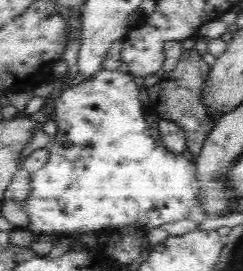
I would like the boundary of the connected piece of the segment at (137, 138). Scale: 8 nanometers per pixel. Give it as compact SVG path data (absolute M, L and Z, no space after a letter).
M104 68L96 72L95 76L91 76L91 78L85 79L75 84L75 86L61 91L60 96L54 100L53 120L57 124L57 132L46 147L50 152L48 164L37 173L32 174L32 188L26 207L29 222L25 226L18 228L27 232L49 233L53 235L53 239L65 242L79 239L80 235L86 232L89 233L91 230L101 230L101 228L118 229L130 223L139 223L139 225L146 229L148 227L162 227L163 224L188 219L194 200L198 199L200 192L199 188L195 186L196 166L193 164L193 161L185 159L181 153L171 152L165 148L158 134L158 129L152 128L145 121L143 110L144 107L141 104L141 100L139 100L139 87L135 83L135 76L129 72L109 71Z

